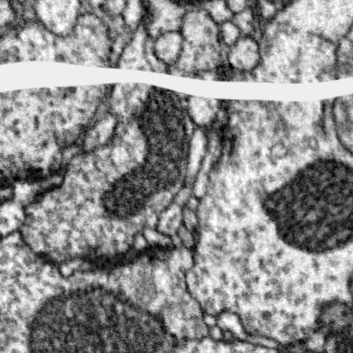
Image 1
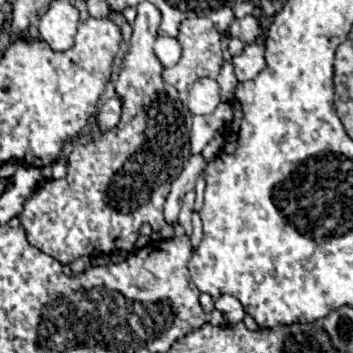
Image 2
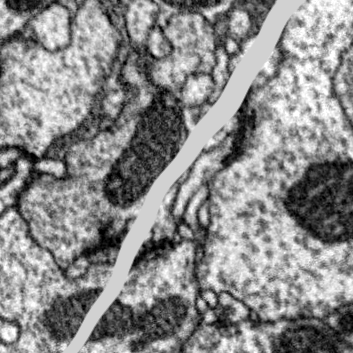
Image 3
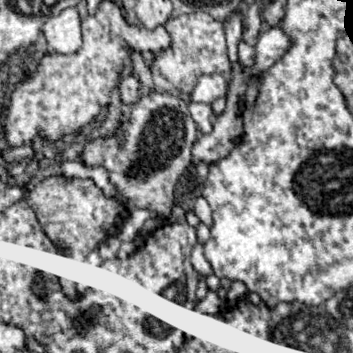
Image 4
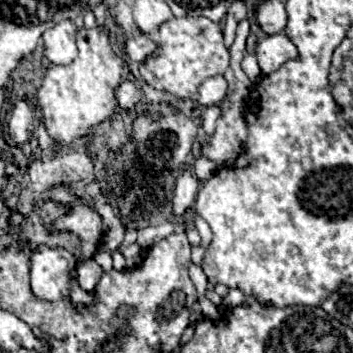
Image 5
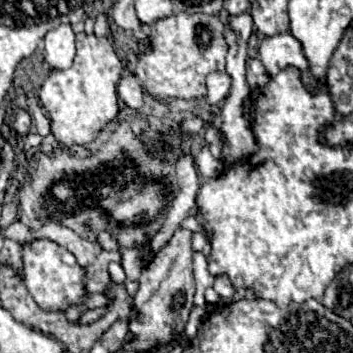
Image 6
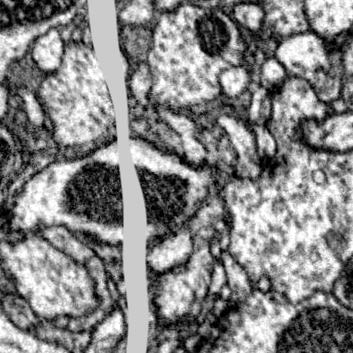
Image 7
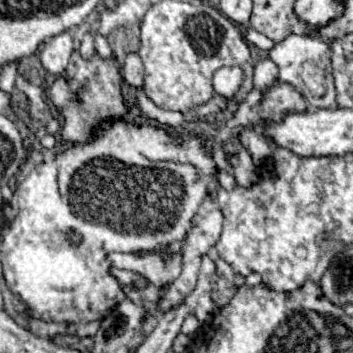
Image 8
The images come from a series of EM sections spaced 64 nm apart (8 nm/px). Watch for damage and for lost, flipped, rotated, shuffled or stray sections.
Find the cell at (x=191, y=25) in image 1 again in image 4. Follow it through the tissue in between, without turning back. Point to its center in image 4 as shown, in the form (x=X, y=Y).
(x=199, y=47)

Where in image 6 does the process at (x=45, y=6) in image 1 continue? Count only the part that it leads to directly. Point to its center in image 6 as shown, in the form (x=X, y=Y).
(x=59, y=52)

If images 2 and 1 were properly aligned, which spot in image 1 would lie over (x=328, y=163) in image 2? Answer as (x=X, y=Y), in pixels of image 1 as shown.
(x=328, y=173)

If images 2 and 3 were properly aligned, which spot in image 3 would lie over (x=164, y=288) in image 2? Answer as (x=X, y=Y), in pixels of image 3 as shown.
(x=168, y=291)

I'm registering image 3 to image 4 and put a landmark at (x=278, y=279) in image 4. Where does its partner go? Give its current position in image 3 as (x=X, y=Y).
(x=278, y=291)

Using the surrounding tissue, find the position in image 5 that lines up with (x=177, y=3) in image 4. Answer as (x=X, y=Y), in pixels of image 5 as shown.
(x=174, y=10)

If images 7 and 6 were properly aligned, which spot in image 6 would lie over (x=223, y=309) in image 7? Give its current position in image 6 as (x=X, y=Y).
(x=209, y=311)

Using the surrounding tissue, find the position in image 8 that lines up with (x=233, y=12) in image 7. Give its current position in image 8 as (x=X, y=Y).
(x=225, y=13)

